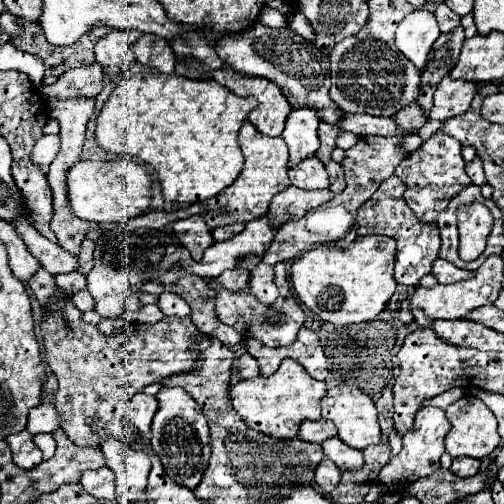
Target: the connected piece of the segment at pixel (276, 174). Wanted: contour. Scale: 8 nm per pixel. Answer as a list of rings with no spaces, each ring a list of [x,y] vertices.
[[[249,121],[243,123],[241,133],[239,133],[239,145],[243,149],[245,155],[245,167],[239,173],[239,177],[235,179],[233,185],[229,185],[227,189],[223,189],[217,197],[213,197],[211,201],[205,203],[197,203],[191,205],[183,211],[175,211],[175,213],[165,213],[165,211],[151,211],[147,215],[139,215],[139,219],[127,223],[129,227],[151,227],[151,229],[163,229],[165,225],[169,225],[169,221],[177,221],[177,219],[185,219],[191,215],[201,215],[207,223],[209,229],[215,227],[223,227],[223,225],[231,225],[231,223],[249,223],[251,219],[263,217],[269,211],[269,203],[271,199],[283,191],[283,187],[291,185],[289,177],[287,177],[287,143],[283,137],[267,137],[263,133],[259,133]]]

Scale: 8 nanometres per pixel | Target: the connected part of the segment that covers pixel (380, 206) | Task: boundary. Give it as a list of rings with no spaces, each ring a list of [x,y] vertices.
[[[393,175],[381,183],[381,187],[367,199],[357,211],[357,235],[387,235],[397,241],[397,259],[395,259],[395,281],[403,285],[419,285],[419,279],[431,273],[433,261],[439,257],[439,229],[437,223],[423,223],[415,217],[409,205],[403,199],[405,185]]]

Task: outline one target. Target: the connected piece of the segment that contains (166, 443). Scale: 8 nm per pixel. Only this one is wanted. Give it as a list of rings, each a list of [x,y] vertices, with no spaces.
[[[179,387],[161,389],[157,393],[157,399],[159,399],[159,409],[151,425],[151,449],[159,455],[167,475],[175,483],[187,489],[195,489],[203,479],[203,473],[211,457],[207,419],[201,413],[199,405],[193,401],[193,397]]]

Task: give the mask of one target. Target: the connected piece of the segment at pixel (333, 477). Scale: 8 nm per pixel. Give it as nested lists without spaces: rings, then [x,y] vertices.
[[[323,459],[319,463],[319,467],[315,469],[315,479],[313,481],[323,493],[331,493],[337,487],[339,477],[341,477],[341,471],[337,469],[337,465],[331,463],[329,459]]]

